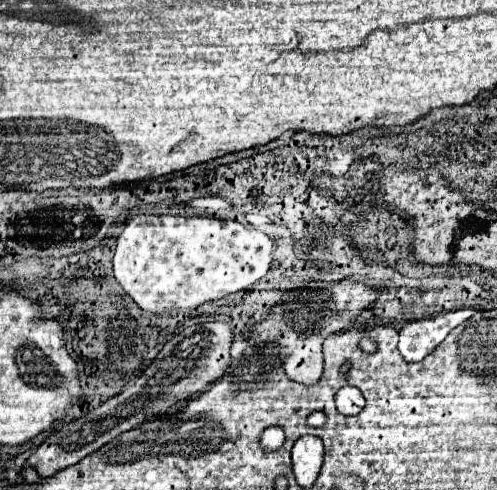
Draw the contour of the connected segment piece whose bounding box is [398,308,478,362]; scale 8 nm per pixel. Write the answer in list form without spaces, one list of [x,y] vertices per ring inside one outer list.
[[[460,308],[460,310],[452,310],[446,314],[404,324],[404,328],[400,330],[400,342],[398,342],[400,356],[406,362],[420,362],[446,338],[450,330],[454,330],[464,320],[468,320],[476,310],[478,308]]]

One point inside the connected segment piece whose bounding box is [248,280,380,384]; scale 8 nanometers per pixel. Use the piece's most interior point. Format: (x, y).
(297, 325)

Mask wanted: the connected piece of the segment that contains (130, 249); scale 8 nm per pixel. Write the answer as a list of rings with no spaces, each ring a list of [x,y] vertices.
[[[140,214],[126,222],[126,228],[118,236],[112,262],[114,262],[116,280],[142,310],[154,312],[154,314],[172,314],[172,312],[194,310],[204,302],[218,300],[228,294],[246,290],[254,282],[262,280],[270,270],[274,250],[276,250],[276,242],[270,236],[258,230],[248,230],[236,220]]]

